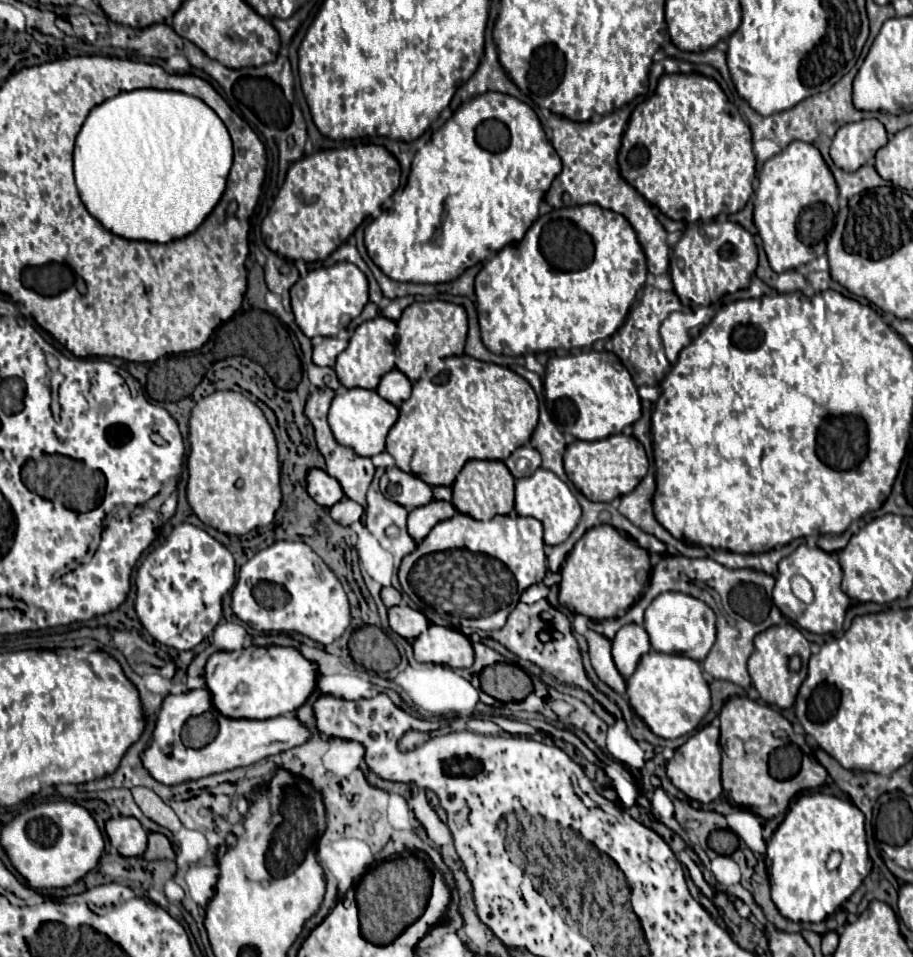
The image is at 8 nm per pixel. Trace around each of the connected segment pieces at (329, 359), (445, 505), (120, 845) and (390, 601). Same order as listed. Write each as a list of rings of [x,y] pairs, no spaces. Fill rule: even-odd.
[[[321,338],[313,346],[313,362],[317,366],[335,366],[335,358],[347,348],[347,340],[341,338]]]
[[[431,500],[425,506],[419,506],[409,512],[407,520],[407,530],[413,536],[415,542],[421,542],[435,524],[451,518],[455,514],[455,506],[451,502],[441,502],[441,500]]]
[[[119,816],[105,822],[109,842],[121,856],[141,856],[147,848],[147,832],[133,816]]]
[[[387,586],[381,590],[381,598],[383,598],[383,604],[387,608],[391,608],[391,606],[397,606],[401,602],[401,592],[397,592],[393,586]]]

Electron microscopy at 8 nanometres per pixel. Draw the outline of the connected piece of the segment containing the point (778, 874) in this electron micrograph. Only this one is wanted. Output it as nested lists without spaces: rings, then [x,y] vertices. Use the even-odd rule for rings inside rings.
[[[821,792],[803,794],[791,804],[785,820],[773,832],[767,844],[767,854],[765,854],[765,864],[769,872],[769,882],[771,882],[771,898],[777,910],[785,918],[793,922],[823,922],[861,886],[863,878],[871,872],[863,820],[865,820],[863,812],[853,802],[837,798],[837,796],[821,794]],[[833,850],[843,852],[843,862],[837,870],[831,872],[827,870],[827,858]]]

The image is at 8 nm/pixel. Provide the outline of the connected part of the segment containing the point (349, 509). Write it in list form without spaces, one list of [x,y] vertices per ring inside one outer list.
[[[343,498],[341,502],[337,502],[331,510],[331,518],[343,526],[351,526],[353,522],[359,522],[361,514],[363,514],[363,508],[359,504],[355,504],[353,500],[349,498]]]

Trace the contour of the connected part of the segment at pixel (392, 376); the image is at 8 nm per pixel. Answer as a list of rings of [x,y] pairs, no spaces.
[[[391,370],[381,378],[381,382],[377,386],[377,392],[387,402],[391,402],[395,406],[401,406],[401,402],[405,402],[411,396],[411,382],[403,372]]]

